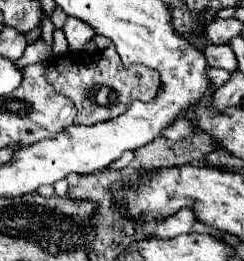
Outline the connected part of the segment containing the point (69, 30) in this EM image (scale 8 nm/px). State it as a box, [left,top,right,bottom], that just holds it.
[63,18,95,52]

